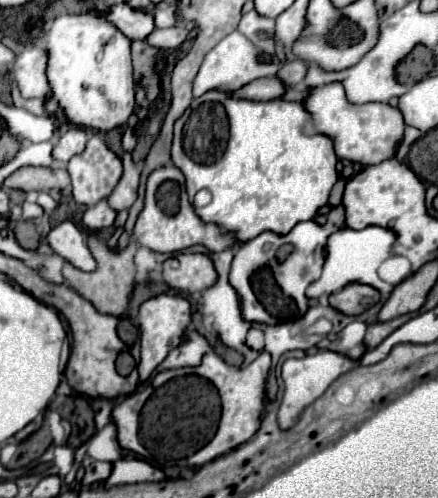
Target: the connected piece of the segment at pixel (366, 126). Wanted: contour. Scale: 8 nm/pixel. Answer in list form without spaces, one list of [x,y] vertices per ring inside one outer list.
[[[340,82],[312,88],[308,100],[304,100],[304,106],[312,114],[316,132],[322,132],[334,140],[334,148],[340,160],[352,160],[364,166],[378,164],[382,160],[392,158],[398,146],[402,146],[404,142],[406,122],[402,118],[402,112],[396,106],[382,104],[382,102],[350,104],[346,100],[346,94]]]

